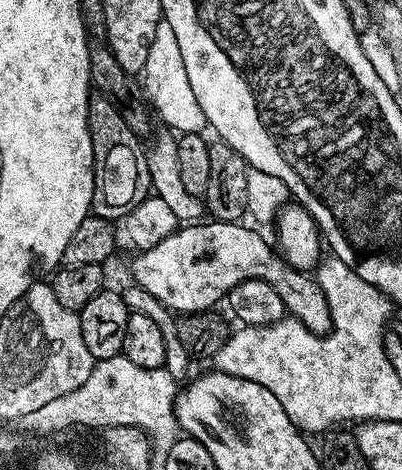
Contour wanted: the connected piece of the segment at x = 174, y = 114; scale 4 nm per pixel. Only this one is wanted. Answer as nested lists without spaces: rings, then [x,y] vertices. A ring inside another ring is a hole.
[[[162,19],[155,27],[155,39],[151,43],[151,55],[147,55],[147,63],[143,74],[143,88],[152,108],[161,116],[162,126],[183,133],[201,133],[207,122],[203,115],[203,107],[195,99],[195,91],[191,91],[191,83],[187,79],[187,67],[183,67],[183,54],[179,51],[179,42],[175,39],[175,31],[171,31],[171,23]]]

